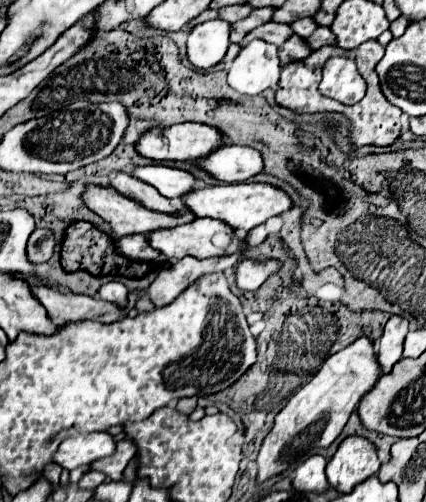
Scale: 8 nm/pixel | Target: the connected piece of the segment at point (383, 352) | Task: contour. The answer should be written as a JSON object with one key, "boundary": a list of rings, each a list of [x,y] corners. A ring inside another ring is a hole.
{"boundary":[[[391,314],[385,332],[379,340],[381,350],[379,350],[379,362],[383,366],[383,374],[387,374],[387,370],[391,370],[391,366],[401,358],[403,352],[403,340],[405,334],[409,330],[409,320],[401,318],[399,314]]]}

